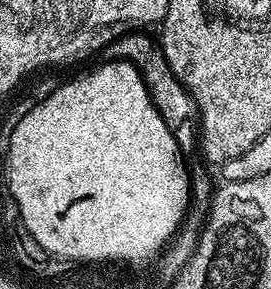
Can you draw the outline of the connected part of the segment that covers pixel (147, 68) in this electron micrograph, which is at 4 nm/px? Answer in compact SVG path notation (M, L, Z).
M128 33L123 35L117 41L110 43L103 52L102 58L107 61L122 61L132 63L143 78L145 89L157 109L157 113L165 121L165 125L175 135L179 143L180 152L196 150L197 147L197 108L195 99L187 89L187 84L182 83L169 69L169 61L165 61L162 46L155 43L147 35L134 35Z

